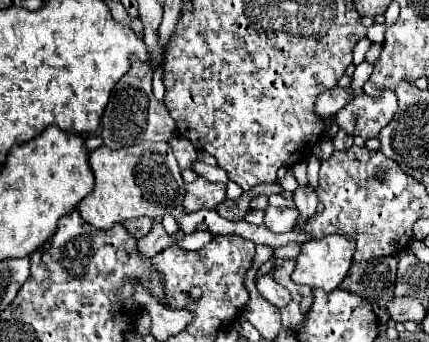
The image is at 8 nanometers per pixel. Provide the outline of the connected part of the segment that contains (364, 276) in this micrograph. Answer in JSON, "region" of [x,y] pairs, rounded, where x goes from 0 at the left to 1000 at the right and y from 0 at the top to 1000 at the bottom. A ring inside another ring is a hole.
{"region":[[[900,746],[867,763],[825,769],[793,827],[793,845],[830,857],[872,892],[881,933],[890,950],[909,939],[900,915],[900,886],[914,874],[918,827],[923,827],[928,746]]]}

